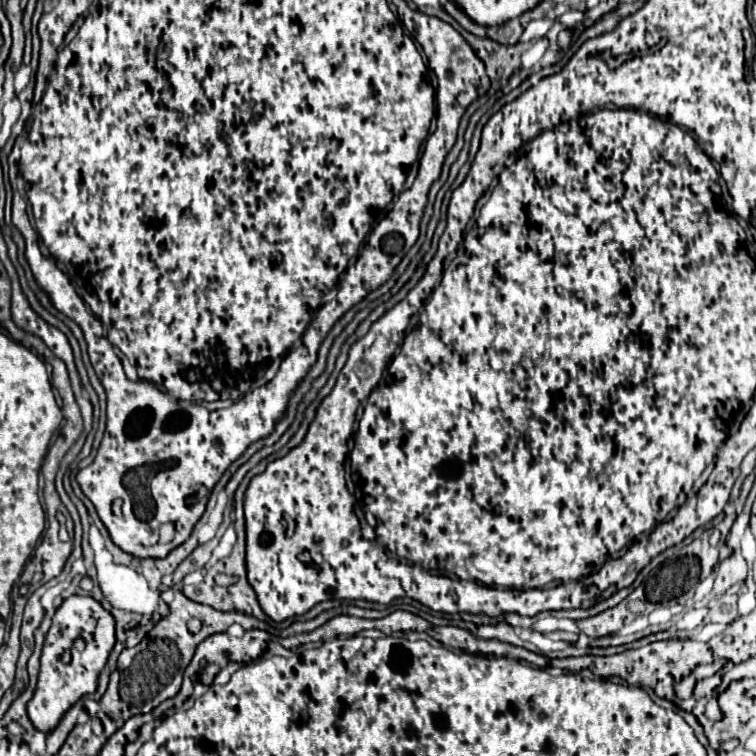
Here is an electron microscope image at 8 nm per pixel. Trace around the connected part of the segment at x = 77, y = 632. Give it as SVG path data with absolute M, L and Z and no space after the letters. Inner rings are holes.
M70 596L62 602L52 618L50 632L46 634L42 658L40 658L40 674L32 700L26 704L28 718L38 732L50 734L66 714L70 706L74 706L82 696L94 694L98 676L108 660L108 654L114 646L114 618L110 612L102 608L90 596ZM82 638L86 648L80 652L74 648L74 642Z

